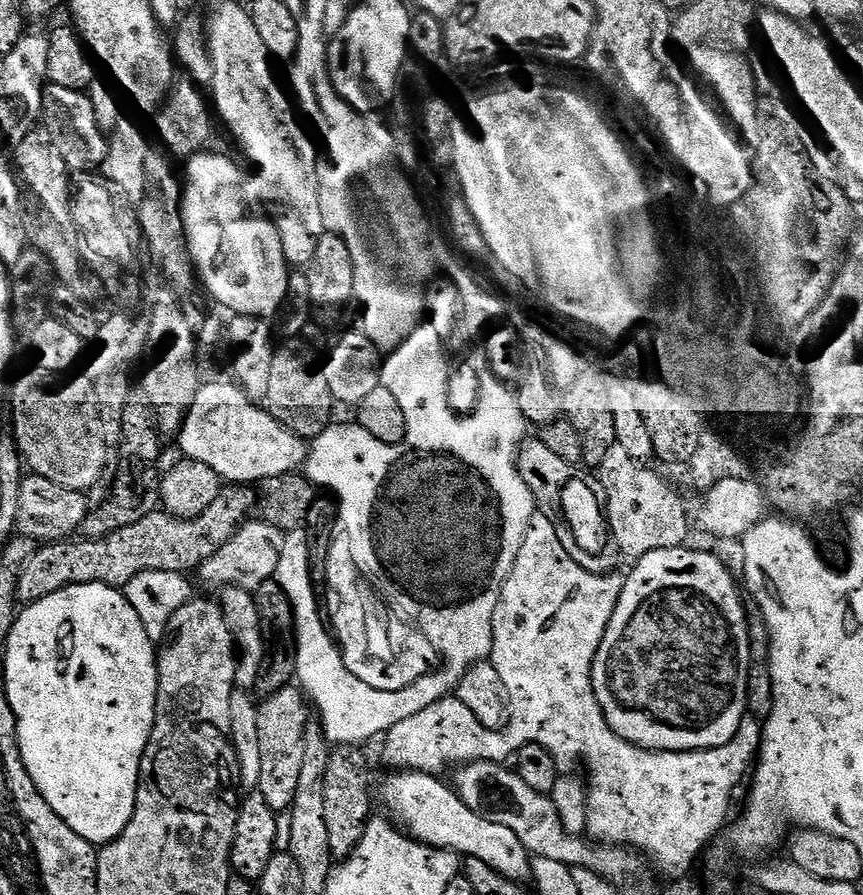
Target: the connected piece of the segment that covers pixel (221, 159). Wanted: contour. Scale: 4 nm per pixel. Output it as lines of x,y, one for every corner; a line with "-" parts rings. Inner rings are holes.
205,150
196,153
191,160
187,161
186,168
188,168
188,173
185,171
182,176
182,191
184,194
184,240
186,241
186,248
188,244
189,252
187,252
187,255
190,257
192,263
196,265
199,283
201,285
204,283
205,286
208,287
209,294
212,295
222,307
229,308
229,313
237,316
271,318
270,316
274,315
275,312
277,315
277,313
281,311
282,305
285,303
288,294
290,265
284,258
282,238
279,236
279,232
275,228
271,219
265,218
263,215
261,215
262,217
248,216
248,207
251,206
252,200
254,204
254,196
250,191
249,185
248,188
244,185
245,169
243,167
240,169
230,157
219,156
218,153
212,151
213,150

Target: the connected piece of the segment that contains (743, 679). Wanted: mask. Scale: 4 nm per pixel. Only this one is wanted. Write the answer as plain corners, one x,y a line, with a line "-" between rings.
681,546
679,548
671,548
670,550
654,550
650,554
646,554
641,560
635,561
632,573
627,573
624,589
618,598
618,606
614,606
614,614
610,618
610,622
606,626
606,634
602,638
602,642
598,646
598,654
592,663
592,689
598,698
598,706
602,706
602,714
606,718
606,722
610,726
610,730
614,730
614,734
618,734
618,738
622,738
626,742
630,742
639,748
645,748
647,752
703,752
706,748
717,748
718,746
726,746
734,738
734,734
738,734
738,730
742,726
742,718
748,710
748,699
746,698
746,686
748,685
748,671
750,670
750,630
748,629
748,609
746,607
745,597
742,595
741,585
732,577
732,572
715,556
712,552
695,552
689,546

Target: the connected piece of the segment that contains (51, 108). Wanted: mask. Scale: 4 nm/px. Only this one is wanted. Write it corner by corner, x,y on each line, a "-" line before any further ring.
48,84
42,94
42,126
54,138
54,146
58,146
62,158
66,162
69,173
96,174
106,162
108,140
94,119
94,106
90,106
87,92
66,90
66,86

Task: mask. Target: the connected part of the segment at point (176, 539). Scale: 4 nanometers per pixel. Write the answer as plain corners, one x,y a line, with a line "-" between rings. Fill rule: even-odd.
232,484
221,487
218,498
192,520
179,520
157,510
142,518
142,522
134,522
134,526
126,526
126,530
118,530
101,540
76,538
71,542
45,543
24,564
16,599
27,606
75,584
105,584
122,590
143,572
195,573
244,527
257,507
257,499
251,487

